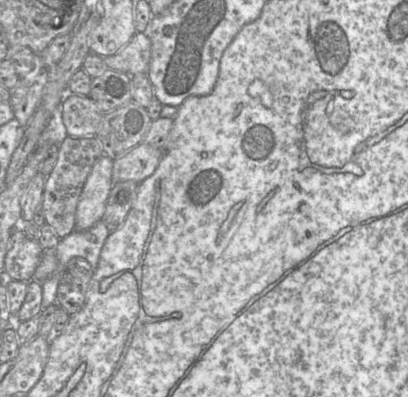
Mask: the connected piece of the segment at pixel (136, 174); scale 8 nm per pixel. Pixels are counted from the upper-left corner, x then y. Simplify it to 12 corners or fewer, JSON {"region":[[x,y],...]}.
{"region":[[141,142],[113,162],[113,182],[142,183],[163,149]]}

